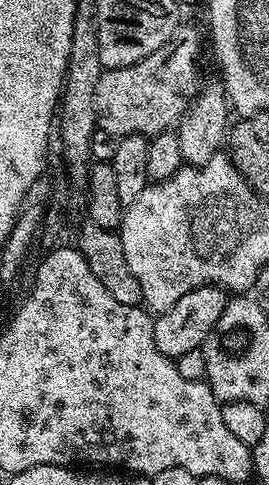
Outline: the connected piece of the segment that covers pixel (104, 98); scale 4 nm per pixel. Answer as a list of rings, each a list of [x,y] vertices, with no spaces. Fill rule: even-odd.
[[[186,26],[177,29],[172,39],[158,48],[158,52],[150,52],[150,56],[138,60],[138,64],[105,70],[94,92],[99,129],[110,132],[119,140],[131,134],[162,134],[179,123],[201,85],[200,34],[194,27]]]

